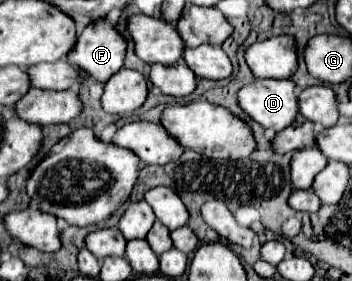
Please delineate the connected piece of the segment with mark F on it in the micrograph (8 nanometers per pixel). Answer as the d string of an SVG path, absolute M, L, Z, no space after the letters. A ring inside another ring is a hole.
M99 18L85 26L69 60L79 66L87 78L107 82L123 68L127 40L119 34L113 22Z

